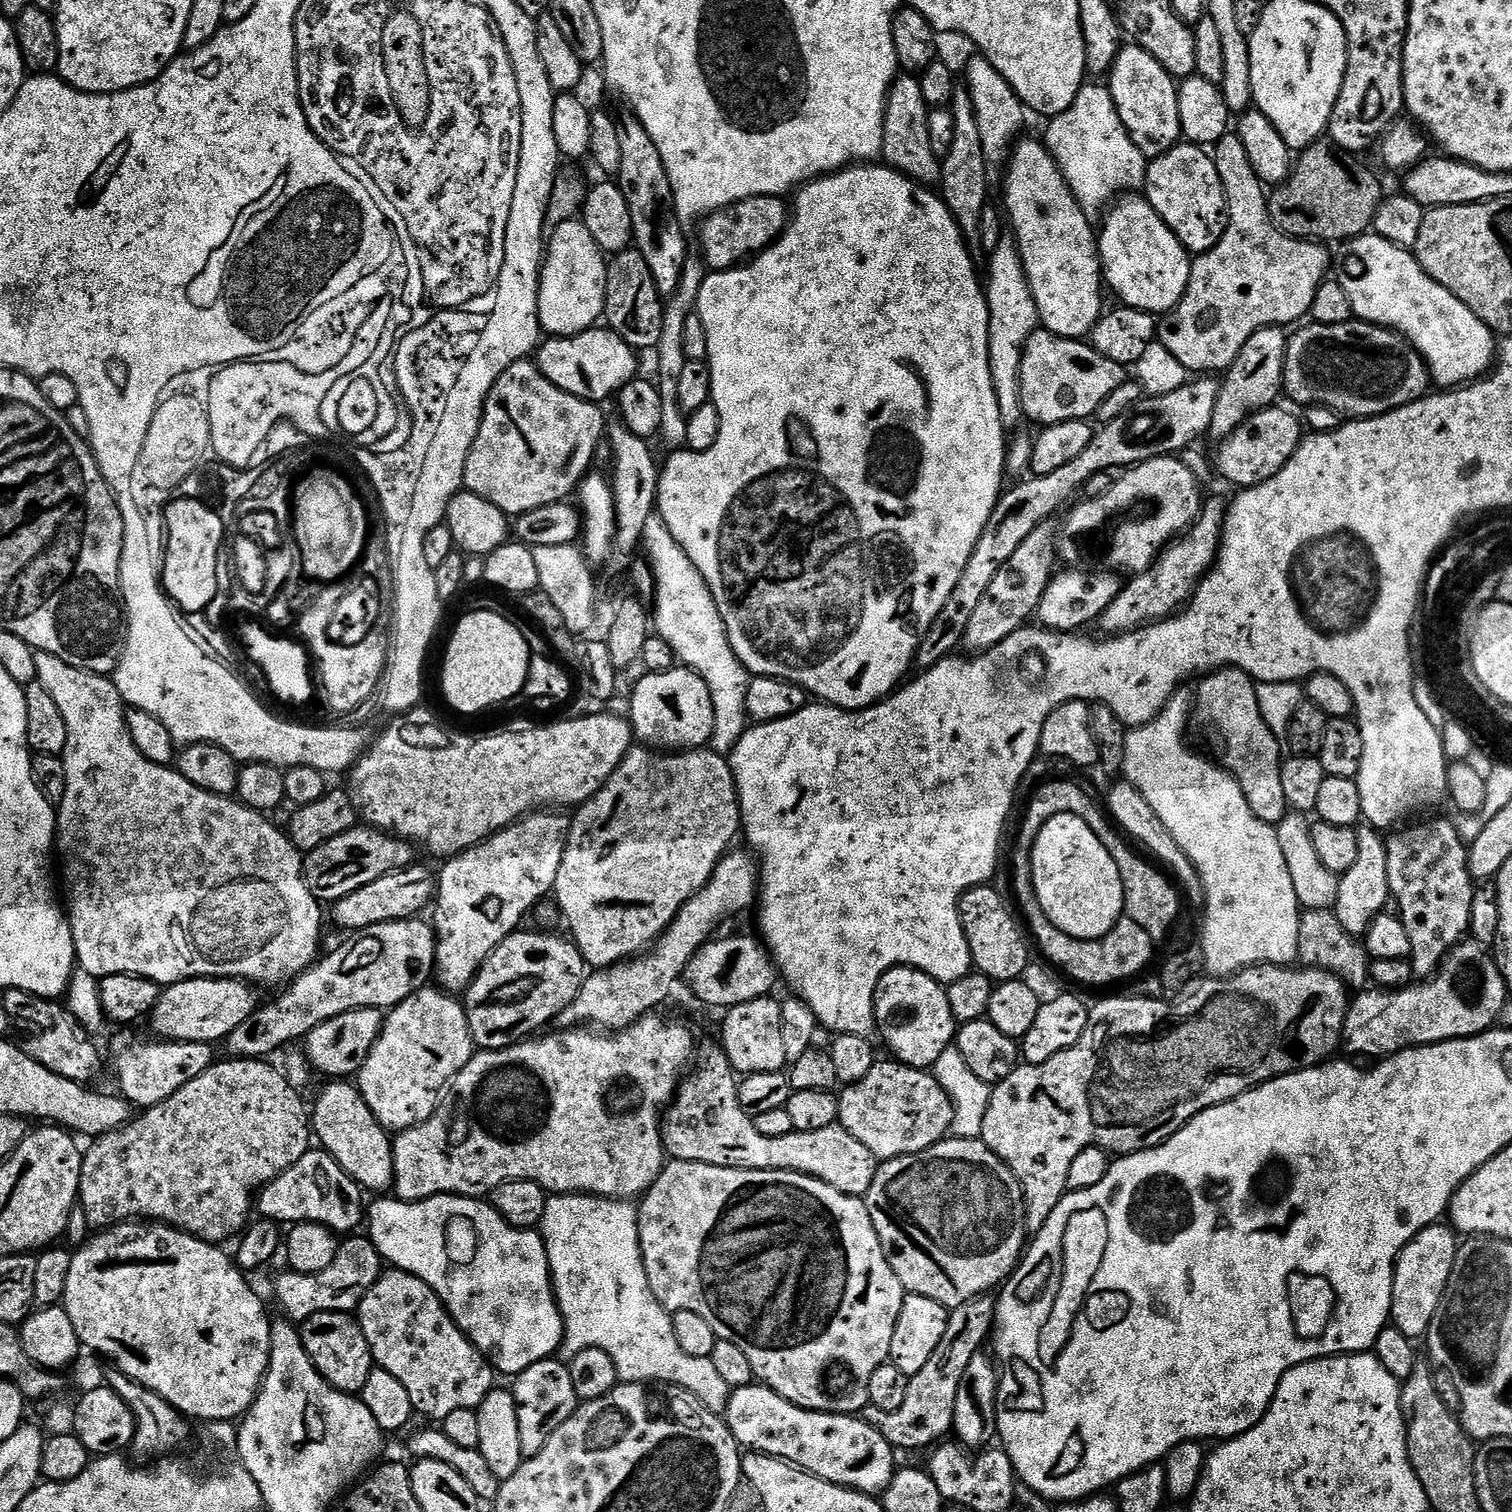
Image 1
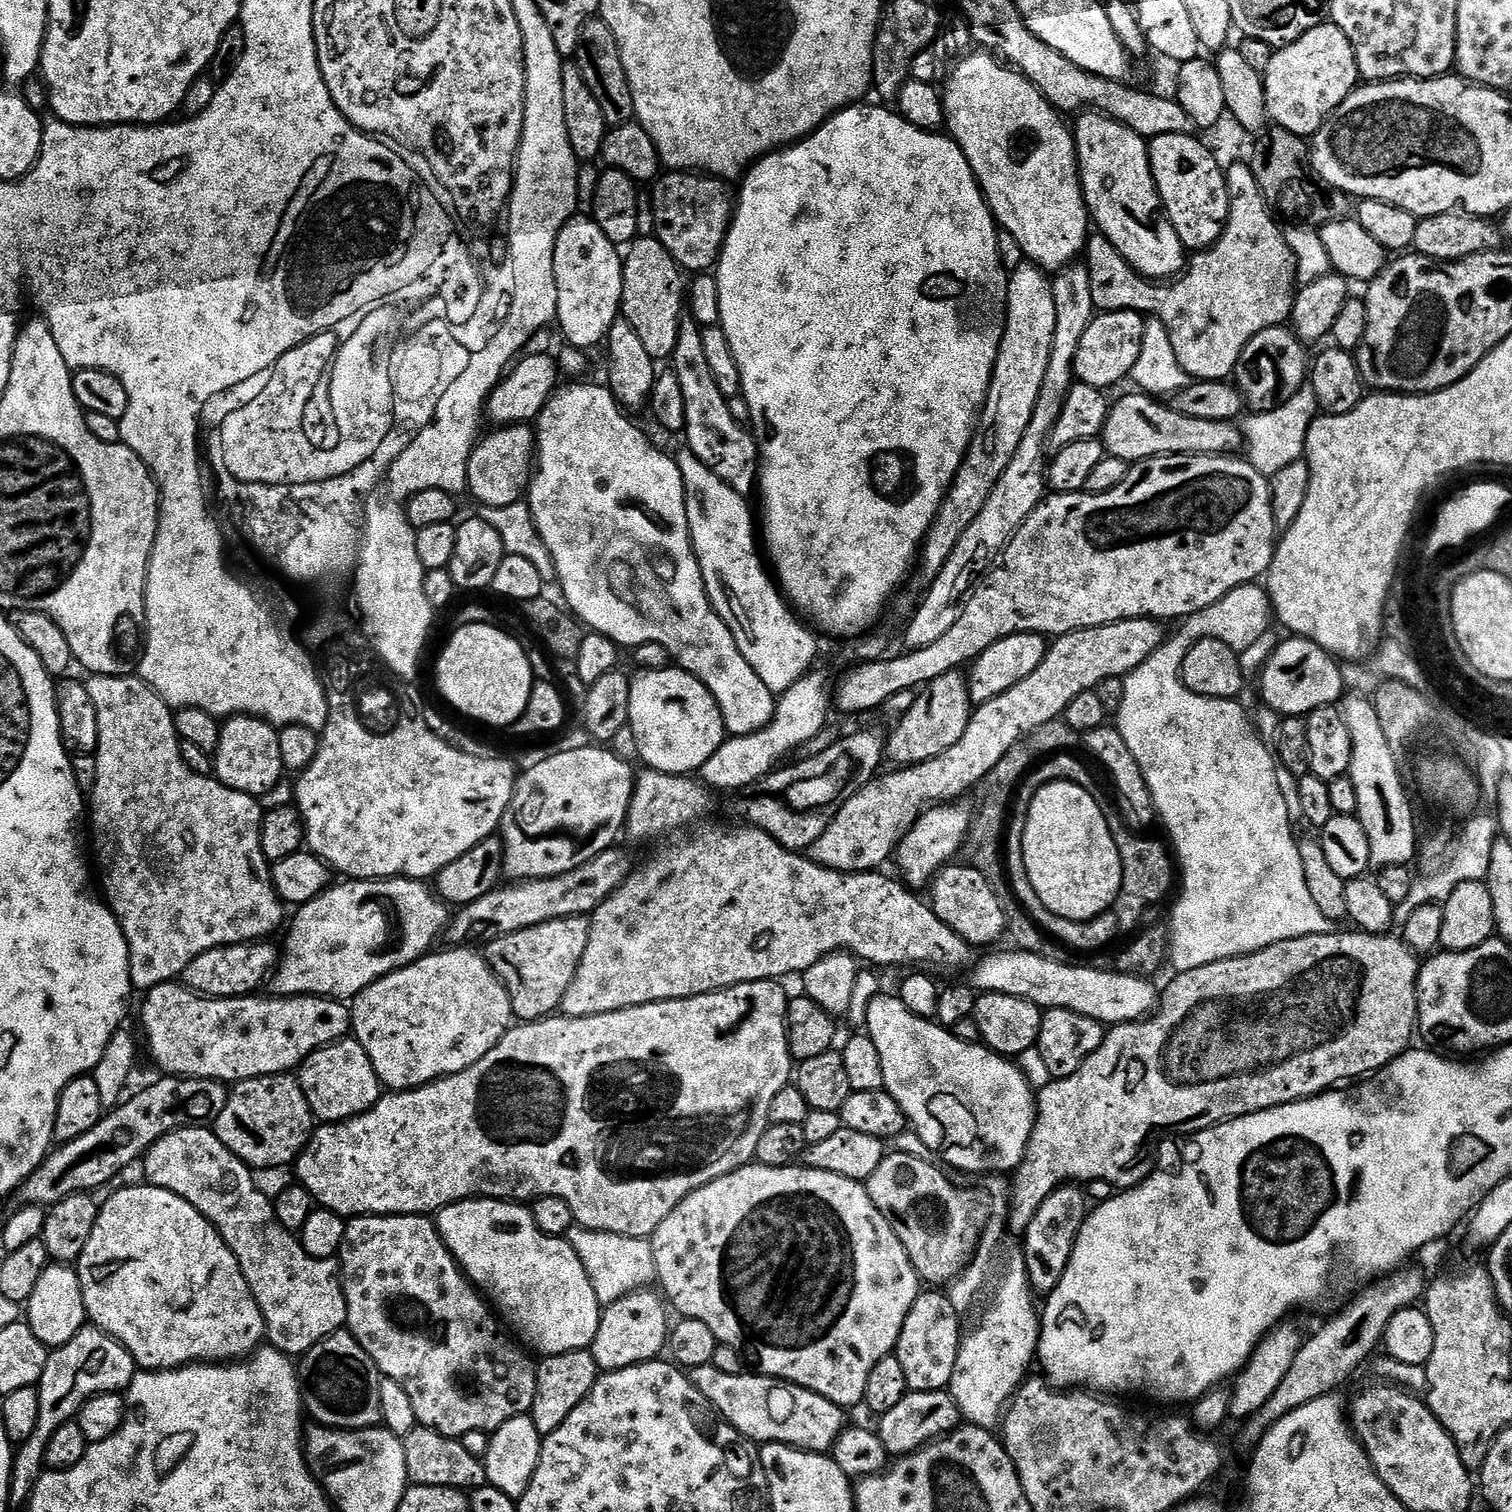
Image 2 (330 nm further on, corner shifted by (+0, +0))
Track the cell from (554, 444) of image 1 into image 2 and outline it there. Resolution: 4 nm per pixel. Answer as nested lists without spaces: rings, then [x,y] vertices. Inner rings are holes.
[[[509,424],[497,427],[472,449],[468,463],[468,492],[486,508],[521,503],[534,479],[534,457],[538,440],[528,424]],[[484,440],[484,441],[483,441]],[[521,495],[521,496],[520,496]]]

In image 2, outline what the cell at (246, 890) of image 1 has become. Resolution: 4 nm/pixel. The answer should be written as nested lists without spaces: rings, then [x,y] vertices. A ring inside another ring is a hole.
[[[92,676],[87,681],[90,690],[90,698],[94,702],[94,710],[98,710],[98,746],[94,753],[96,759],[96,785],[92,788],[92,836],[96,839],[96,856],[100,859],[100,872],[104,875],[104,892],[102,888],[102,896],[106,901],[112,913],[116,916],[116,921],[120,924],[122,934],[128,943],[128,961],[130,962],[130,974],[132,975],[132,987],[136,990],[147,990],[158,986],[159,984],[167,984],[175,981],[186,970],[186,966],[190,966],[190,962],[194,962],[194,958],[198,958],[198,954],[206,954],[206,950],[214,950],[215,948],[225,948],[231,944],[246,944],[249,942],[260,942],[268,936],[280,923],[284,920],[285,905],[282,903],[280,896],[276,893],[276,886],[272,883],[272,874],[270,871],[270,861],[264,856],[262,850],[262,842],[260,841],[260,824],[264,821],[264,812],[260,808],[261,801],[255,796],[234,790],[230,786],[221,784],[219,780],[209,776],[199,776],[198,773],[192,772],[190,766],[187,765],[181,752],[182,741],[176,734],[176,722],[174,712],[168,704],[165,703],[163,697],[154,689],[149,688],[141,679],[132,676]]]

